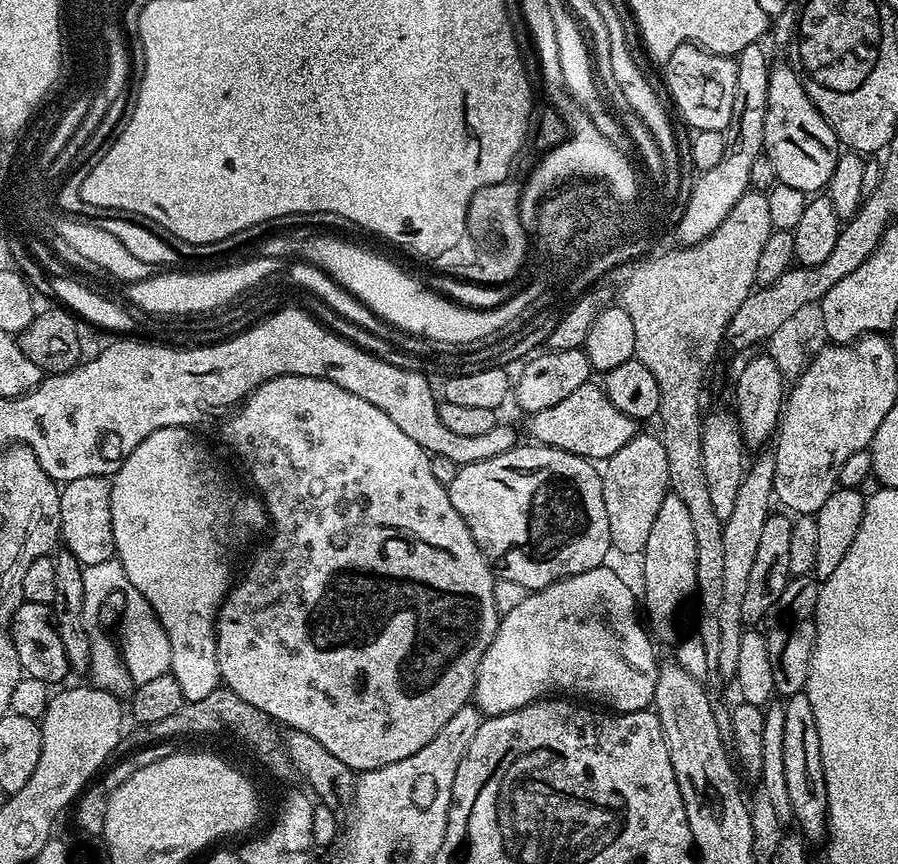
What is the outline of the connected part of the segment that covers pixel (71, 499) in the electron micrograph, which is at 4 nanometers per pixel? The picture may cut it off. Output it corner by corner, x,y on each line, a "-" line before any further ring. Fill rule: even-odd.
100,475
69,480
61,489
59,500
61,541
65,549
70,551
83,567
111,560
115,555
112,515
110,514
111,497
111,481

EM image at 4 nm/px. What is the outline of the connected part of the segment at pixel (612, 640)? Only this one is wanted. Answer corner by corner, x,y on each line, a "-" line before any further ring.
601,566
594,570
586,570
582,574
568,576
565,580
559,580
545,588
529,591
528,597
522,602
518,602
518,606
514,606
514,610
510,610
501,615
498,630
494,634
494,638
490,642
490,646
486,650
486,654
476,671
474,704
485,717
501,716
507,712
513,712
522,706
534,703
535,700
547,697
549,694
567,694
572,698
583,698
585,701
595,702
600,706
611,706
617,713
642,712
655,701
661,661
659,659
656,660
656,648
652,645
653,637
646,631
642,620
642,625
640,625
640,620
636,617
636,608
638,612
637,593
635,596
632,593
631,586
614,569
608,567

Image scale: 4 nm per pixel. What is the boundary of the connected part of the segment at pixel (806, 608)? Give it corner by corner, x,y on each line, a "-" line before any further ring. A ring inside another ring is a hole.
811,575
792,576
786,590
782,590
782,598
778,598
763,621
762,631
770,650
770,666
774,666
774,686
781,697
790,697
808,687
819,593
820,584

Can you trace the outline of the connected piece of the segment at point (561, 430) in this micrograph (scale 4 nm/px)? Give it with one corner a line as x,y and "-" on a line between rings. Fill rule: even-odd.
589,382
578,386
570,398
562,398
558,406
550,406
546,410
538,410
527,417
528,432
537,444
545,444
558,450
566,450
575,456
583,456
585,460
606,462
630,438
638,434
637,421
631,420
610,398
606,398
603,387
599,383

